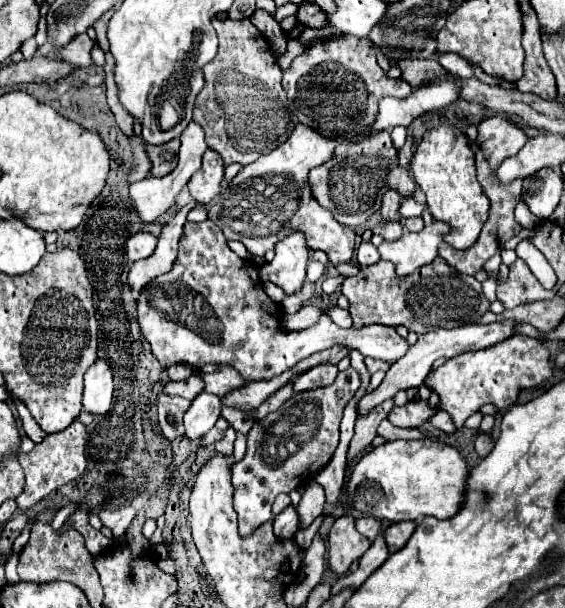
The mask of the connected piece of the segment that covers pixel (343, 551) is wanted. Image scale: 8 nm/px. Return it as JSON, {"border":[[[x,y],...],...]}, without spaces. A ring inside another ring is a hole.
{"border":[[[339,517],[329,531],[329,557],[327,563],[337,575],[345,575],[349,565],[371,547],[371,541],[355,529],[355,517]]]}

